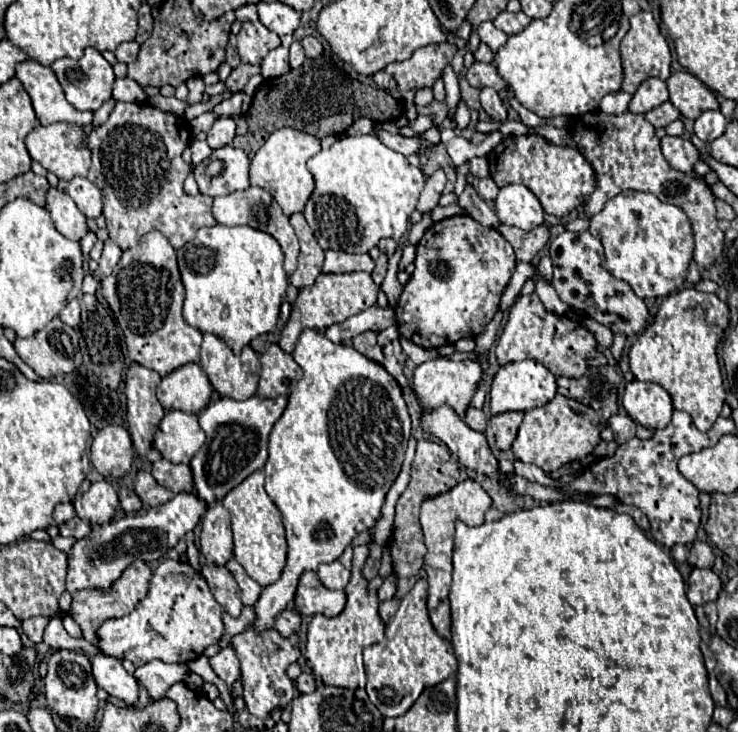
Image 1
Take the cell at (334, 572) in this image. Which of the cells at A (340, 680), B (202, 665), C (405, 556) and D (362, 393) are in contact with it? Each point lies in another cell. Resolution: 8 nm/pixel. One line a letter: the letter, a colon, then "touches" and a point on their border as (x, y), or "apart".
A: touches (350, 569)
B: apart
C: apart
D: touches (331, 562)

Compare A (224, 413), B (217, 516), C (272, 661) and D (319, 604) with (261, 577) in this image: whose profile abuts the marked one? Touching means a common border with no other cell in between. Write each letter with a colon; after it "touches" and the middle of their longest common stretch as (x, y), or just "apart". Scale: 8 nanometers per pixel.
A: touches (240, 482)
B: touches (230, 527)
C: apart
D: apart

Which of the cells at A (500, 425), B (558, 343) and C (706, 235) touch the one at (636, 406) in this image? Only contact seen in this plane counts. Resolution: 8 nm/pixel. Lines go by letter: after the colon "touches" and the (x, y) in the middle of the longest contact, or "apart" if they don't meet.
A: apart
B: apart
C: apart

